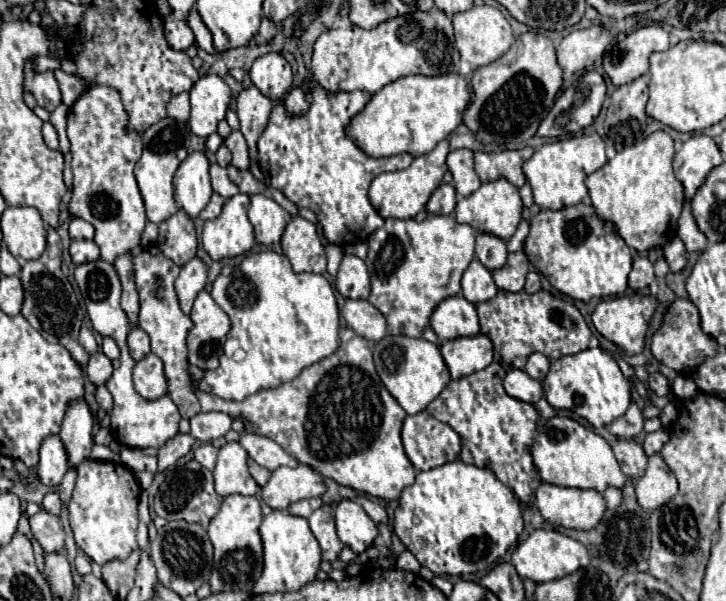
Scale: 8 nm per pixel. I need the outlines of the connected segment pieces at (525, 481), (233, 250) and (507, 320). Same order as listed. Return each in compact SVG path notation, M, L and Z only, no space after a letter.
M492 362L484 370L454 380L438 394L436 400L428 404L426 412L452 426L452 430L460 436L460 462L492 470L502 484L514 490L522 508L528 508L536 488L542 484L532 460L532 444L536 440L540 412L532 404L520 402L506 394L502 386L504 374L506 370L498 362Z
M236 194L226 200L222 214L216 220L208 220L202 230L202 244L204 250L212 260L224 260L224 258L234 258L240 254L246 254L254 246L254 228L248 220L248 206L250 198L246 194Z
M500 290L496 298L482 302L476 308L482 332L492 340L494 350L500 354L502 362L514 368L522 368L532 352L542 352L546 358L556 360L568 354L582 352L596 344L596 338L578 308L544 290L536 294L512 294Z

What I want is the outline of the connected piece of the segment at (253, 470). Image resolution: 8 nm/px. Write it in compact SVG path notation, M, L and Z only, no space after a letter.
M252 458L248 460L248 468L250 468L250 474L252 474L252 478L258 482L258 486L264 486L264 484L268 482L268 478L270 478L270 472L268 472L268 470L264 470L262 466L258 466L256 462L252 462Z

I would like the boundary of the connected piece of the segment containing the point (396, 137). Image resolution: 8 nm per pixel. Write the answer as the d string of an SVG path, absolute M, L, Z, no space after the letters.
M404 76L376 92L370 102L350 120L350 124L346 126L346 134L360 150L364 150L372 158L386 158L402 152L422 156L454 132L454 128L462 122L462 112L466 110L468 102L468 76Z

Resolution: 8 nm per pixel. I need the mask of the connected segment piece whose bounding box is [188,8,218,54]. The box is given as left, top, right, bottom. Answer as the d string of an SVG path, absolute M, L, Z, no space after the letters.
M192 8L192 14L188 16L188 24L190 24L190 28L192 28L194 36L196 36L198 48L206 50L208 54L218 54L216 48L214 48L214 44L212 44L212 34L210 34L210 30L204 26L204 22L202 22L202 18L200 18L200 14L198 14L198 10Z

